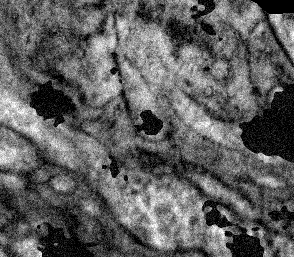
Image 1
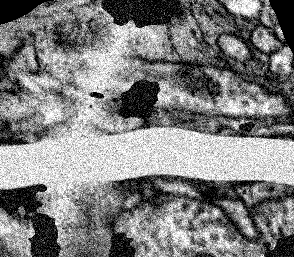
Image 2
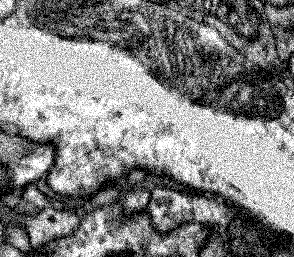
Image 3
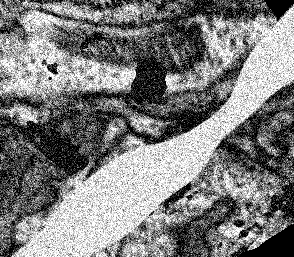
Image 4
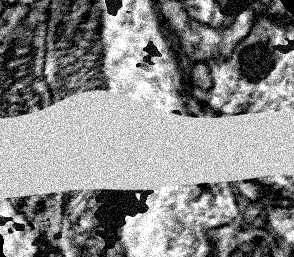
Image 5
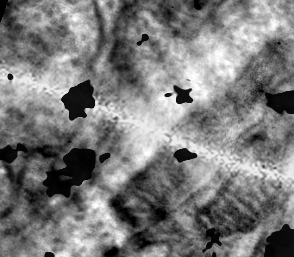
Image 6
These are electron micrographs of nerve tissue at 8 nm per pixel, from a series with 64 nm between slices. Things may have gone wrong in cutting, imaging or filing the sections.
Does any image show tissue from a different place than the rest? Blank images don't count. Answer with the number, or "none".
none

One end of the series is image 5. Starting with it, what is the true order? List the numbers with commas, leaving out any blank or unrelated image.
5, 3, 6, 4, 2, 1

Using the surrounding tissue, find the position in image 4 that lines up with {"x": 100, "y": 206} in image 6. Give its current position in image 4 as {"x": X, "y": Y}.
{"x": 220, "y": 62}

